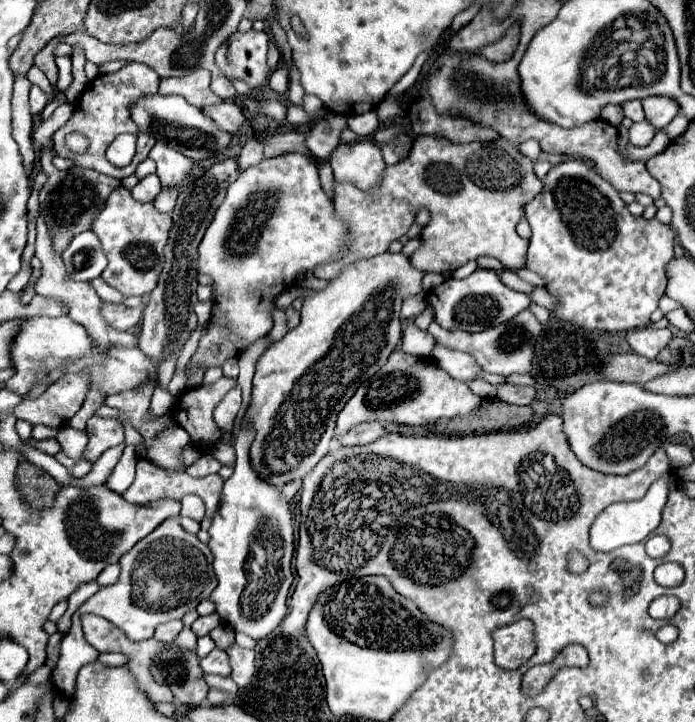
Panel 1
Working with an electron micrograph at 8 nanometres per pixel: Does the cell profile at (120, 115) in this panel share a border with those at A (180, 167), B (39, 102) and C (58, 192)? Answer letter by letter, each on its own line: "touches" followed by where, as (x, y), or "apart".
A: touches (150, 149)
B: apart
C: touches (99, 171)

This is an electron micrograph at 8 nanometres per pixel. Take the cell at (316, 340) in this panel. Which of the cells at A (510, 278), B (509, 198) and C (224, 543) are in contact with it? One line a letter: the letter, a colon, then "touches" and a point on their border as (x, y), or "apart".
A: apart
B: touches (355, 262)
C: touches (250, 461)

